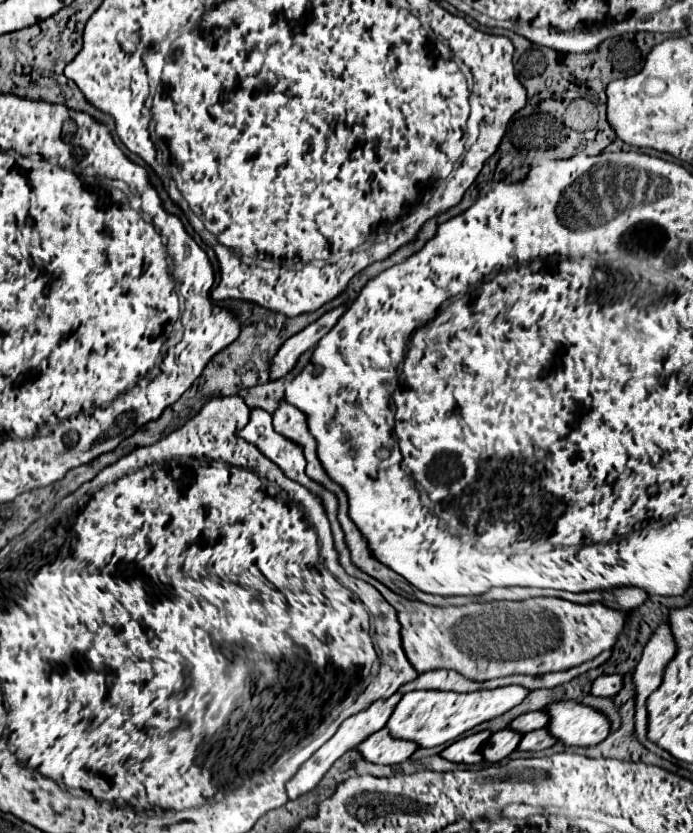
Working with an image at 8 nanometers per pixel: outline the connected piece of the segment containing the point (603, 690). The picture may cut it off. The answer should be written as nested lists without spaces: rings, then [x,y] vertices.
[[[620,674],[600,676],[592,684],[592,694],[602,696],[602,698],[614,698],[614,694],[618,694],[618,690],[622,690],[622,676]]]

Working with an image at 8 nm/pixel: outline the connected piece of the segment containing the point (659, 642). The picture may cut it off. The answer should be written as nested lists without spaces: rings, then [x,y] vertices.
[[[662,622],[650,642],[644,648],[642,660],[634,670],[634,684],[636,684],[636,736],[644,744],[644,730],[642,724],[648,724],[648,710],[646,698],[658,690],[664,678],[664,668],[670,662],[672,654],[676,654],[676,642],[672,630],[666,622]]]

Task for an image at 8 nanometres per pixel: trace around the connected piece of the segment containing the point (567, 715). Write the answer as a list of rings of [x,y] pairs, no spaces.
[[[554,702],[548,710],[548,732],[566,746],[596,746],[610,734],[610,722],[604,714],[578,702]]]

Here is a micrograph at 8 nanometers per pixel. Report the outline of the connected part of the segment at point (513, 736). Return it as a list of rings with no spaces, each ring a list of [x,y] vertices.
[[[510,728],[494,732],[484,746],[484,760],[500,762],[502,758],[506,758],[508,754],[512,754],[518,748],[520,740],[522,740],[522,736]]]

